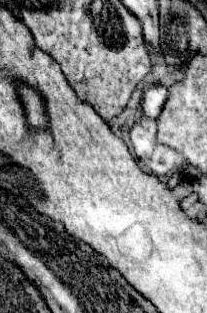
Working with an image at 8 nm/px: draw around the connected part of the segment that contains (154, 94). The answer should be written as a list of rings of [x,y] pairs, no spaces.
[[[150,86],[144,92],[144,114],[148,118],[158,118],[162,108],[164,108],[166,98],[168,98],[168,88],[166,86]]]

